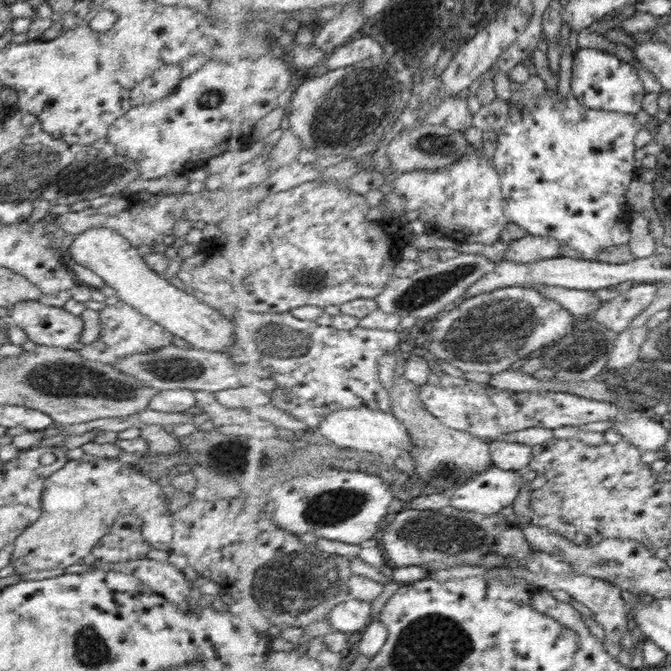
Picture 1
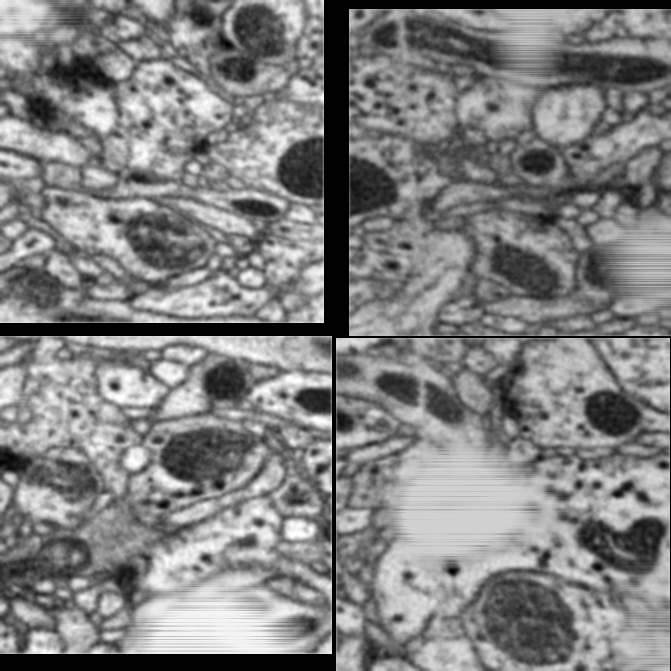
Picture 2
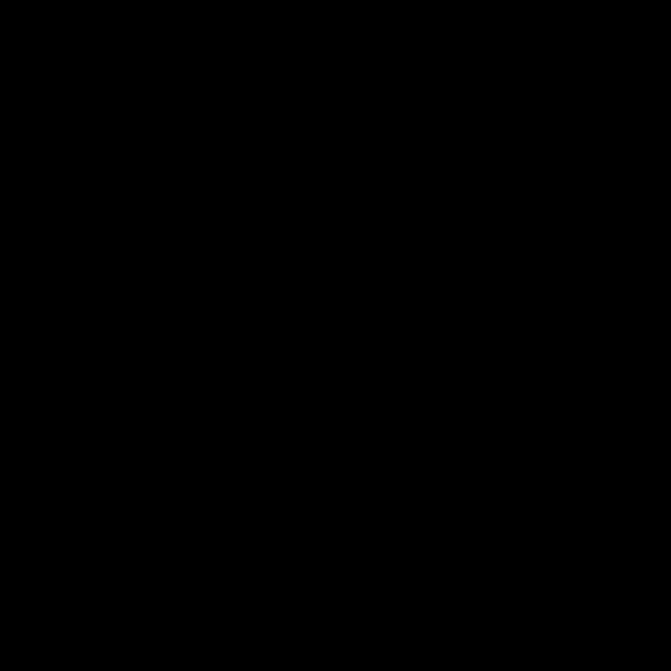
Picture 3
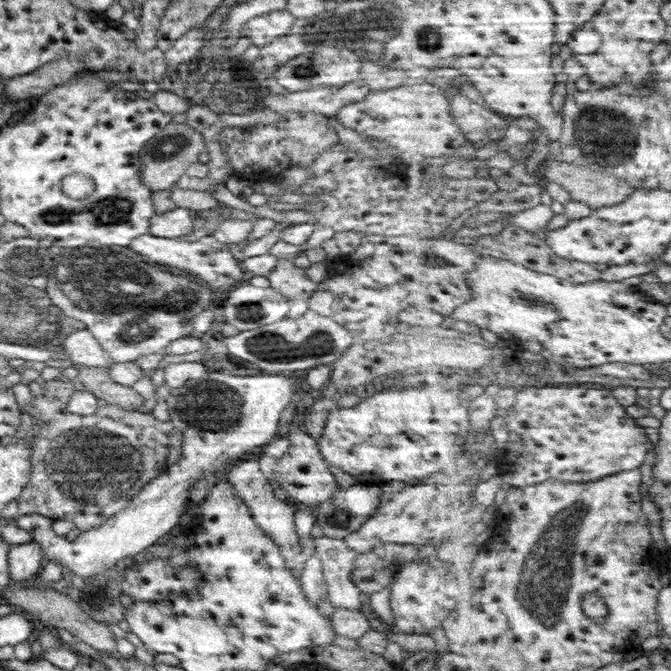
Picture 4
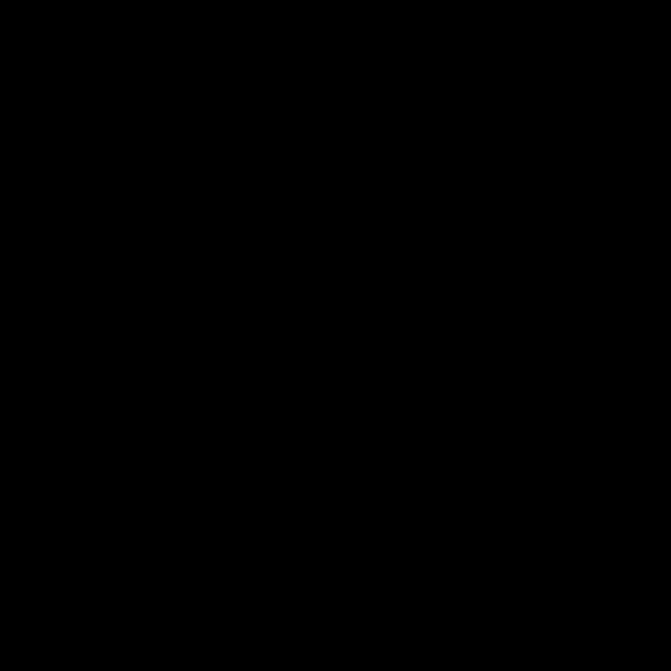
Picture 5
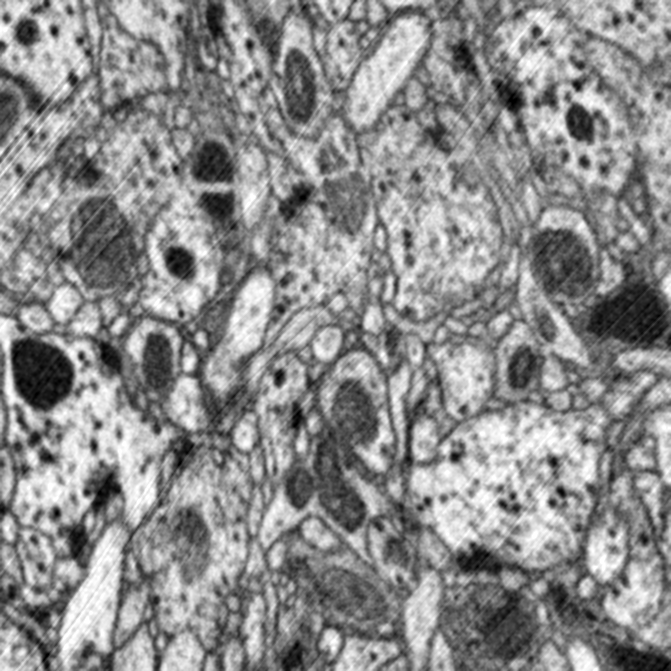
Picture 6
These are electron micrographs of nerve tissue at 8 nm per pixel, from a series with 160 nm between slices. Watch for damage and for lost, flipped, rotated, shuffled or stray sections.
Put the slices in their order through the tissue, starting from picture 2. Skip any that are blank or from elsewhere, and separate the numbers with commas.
2, 1, 6, 4

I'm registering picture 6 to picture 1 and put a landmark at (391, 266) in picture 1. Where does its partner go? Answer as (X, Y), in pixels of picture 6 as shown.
(422, 319)

